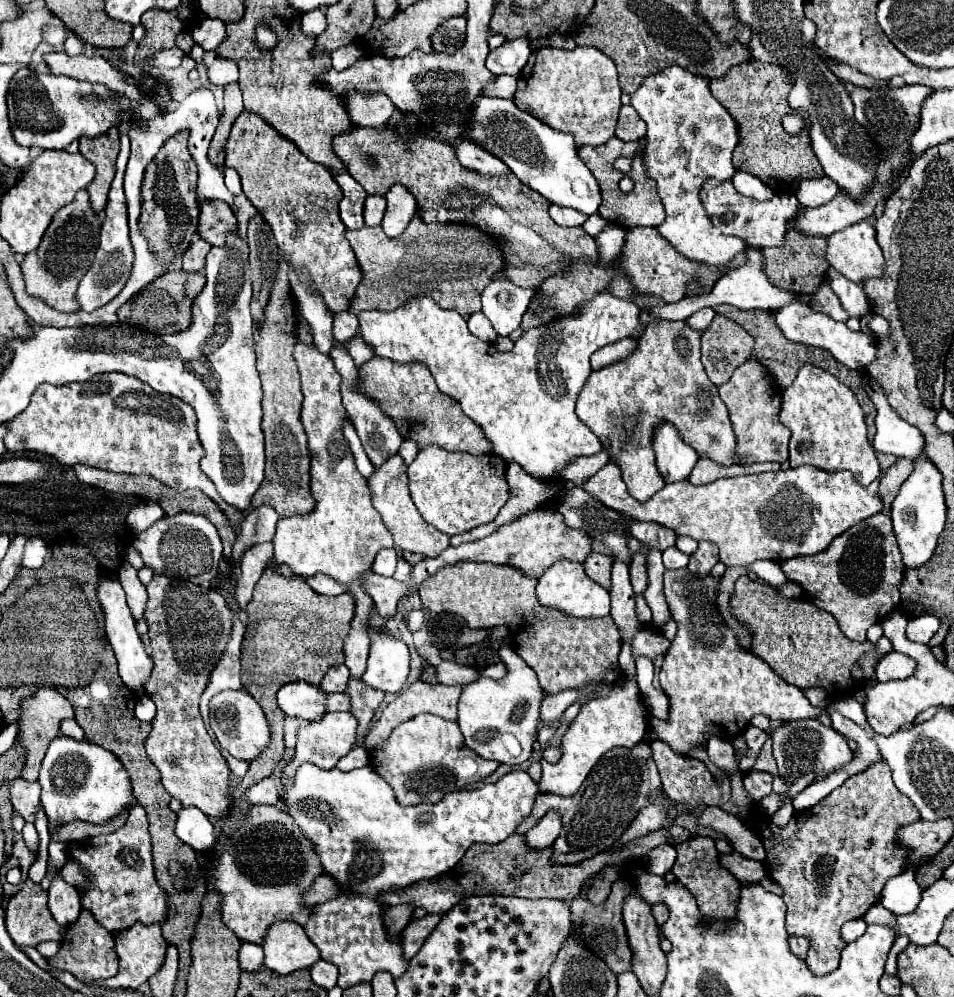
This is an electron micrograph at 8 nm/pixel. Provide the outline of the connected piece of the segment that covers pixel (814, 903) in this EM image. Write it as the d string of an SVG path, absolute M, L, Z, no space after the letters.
M885 761L847 779L839 791L827 795L815 807L795 813L789 825L775 825L771 817L757 813L757 803L771 795L773 775L749 771L743 775L743 787L751 799L751 827L757 829L767 851L765 867L773 881L783 889L787 905L787 933L809 939L807 967L815 975L827 975L839 967L839 957L847 945L841 939L845 921L861 919L867 909L879 903L887 879L907 869L907 853L899 845L899 829L919 821L915 805L897 791L891 769Z

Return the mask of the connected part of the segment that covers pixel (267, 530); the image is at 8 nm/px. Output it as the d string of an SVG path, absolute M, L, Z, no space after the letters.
M259 507L251 509L245 515L245 521L241 523L241 529L237 531L237 541L235 541L235 551L231 557L234 568L240 567L241 555L257 545L257 543L267 543L275 535L275 525L279 521L279 515L271 507Z

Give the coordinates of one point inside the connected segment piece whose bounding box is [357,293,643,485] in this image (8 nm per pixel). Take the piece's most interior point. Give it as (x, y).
(524, 400)

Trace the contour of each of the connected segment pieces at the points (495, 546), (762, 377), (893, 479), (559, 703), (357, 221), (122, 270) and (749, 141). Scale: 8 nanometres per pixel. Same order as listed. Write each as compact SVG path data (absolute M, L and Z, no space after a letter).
M539 509L527 515L521 515L513 523L499 527L495 533L491 533L481 541L463 543L461 547L447 547L437 557L425 557L421 563L413 567L413 577L415 577L415 583L419 585L423 579L431 577L439 567L467 559L467 561L479 561L479 563L485 561L495 565L507 565L521 571L525 577L539 579L555 561L567 559L567 561L585 563L585 559L593 551L591 547L593 547L593 539L585 531L569 527L557 509Z
M753 355L739 369L735 369L733 377L719 387L719 397L729 409L731 425L737 435L737 451L743 457L743 463L763 463L777 461L783 463L789 457L787 445L791 431L779 421L781 409L781 387L775 383L771 373L765 369L761 361Z
M899 459L895 465L891 465L891 469L885 473L885 477L881 479L881 485L879 485L879 495L883 499L883 505L885 509L891 507L893 499L897 497L899 493L899 487L905 483L905 479L911 475L913 471L913 461L911 459Z
M587 687L587 689L583 689L583 691L579 691L579 689L569 689L569 691L563 691L563 693L557 693L557 695L545 695L545 699L541 701L541 721L545 721L545 723L549 723L549 721L557 721L557 719L561 719L561 715L563 715L563 711L571 705L571 703L575 703L577 699L579 699L579 693L581 695L587 695L589 691L593 691L595 687Z
M331 169L331 175L343 191L343 199L339 201L341 221L347 225L347 229L361 229L365 225L363 223L363 201L367 197L365 189L347 171Z
M127 133L121 135L121 151L117 157L117 173L109 191L109 201L105 207L105 221L101 227L101 243L99 249L95 253L95 259L89 267L89 271L85 273L85 277L79 283L79 291L77 291L77 299L81 303L81 311L95 311L99 307L103 307L105 303L109 303L113 297L119 295L119 291L123 289L123 285L127 283L129 275L131 275L131 267L133 267L133 245L129 239L129 223L127 223L127 203L125 203L125 193L123 193L123 173L125 173L125 165L129 159L129 137Z
M749 61L735 65L723 79L709 83L711 95L737 119L739 123L739 145L733 151L733 165L737 171L747 171L759 177L775 195L795 195L799 183L805 179L823 177L823 169L811 149L809 131L791 137L781 129L781 117L791 113L787 95L793 87L791 71L785 67Z

